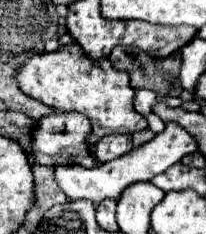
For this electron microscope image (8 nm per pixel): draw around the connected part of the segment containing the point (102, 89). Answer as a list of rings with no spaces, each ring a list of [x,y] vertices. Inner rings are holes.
[[[76,43],[62,45],[52,53],[40,53],[28,59],[18,69],[16,83],[22,93],[48,107],[54,107],[56,111],[76,111],[86,115],[92,125],[88,135],[90,145],[112,133],[134,133],[148,127],[146,119],[132,107],[134,89],[130,87],[128,75],[124,75],[124,71],[116,71],[110,59],[102,59],[102,63],[92,61]]]

